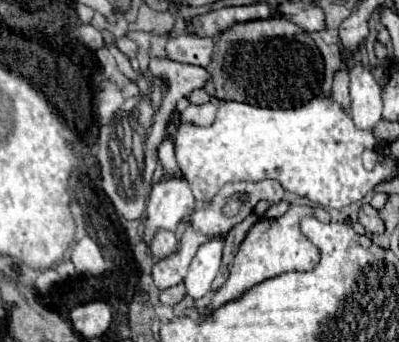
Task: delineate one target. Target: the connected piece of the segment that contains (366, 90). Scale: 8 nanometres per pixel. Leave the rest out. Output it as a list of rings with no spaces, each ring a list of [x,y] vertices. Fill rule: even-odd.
[[[357,62],[349,68],[349,90],[351,118],[355,126],[361,130],[373,130],[373,126],[381,120],[383,100],[381,88],[365,64]]]

